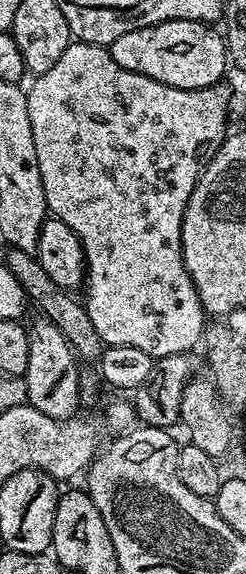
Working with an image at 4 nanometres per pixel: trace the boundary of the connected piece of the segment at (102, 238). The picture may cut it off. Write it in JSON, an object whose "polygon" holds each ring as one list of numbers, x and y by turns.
{"polygon":[[76,41,70,42,69,47,63,49,63,57,59,57,59,61,55,61,55,65,47,69,47,73,36,76,32,82,33,84,27,87,27,113,31,117,31,137,35,137,35,157,39,157,39,177,43,177,43,193,47,197,49,211,65,222,81,239,87,272,83,284,83,302,91,317,91,325,95,325,95,333,99,333,102,344,111,347,131,345,135,349,143,349,143,353,152,355,154,360,192,352,192,347,206,334,207,316,201,308,199,293,193,288,193,282,183,261,183,213,205,164,215,157,226,137,225,126,229,123,228,82,222,81,213,87,204,87,198,91,175,89,151,77,143,77,143,73,131,73,131,69,123,69,123,65,118,65,115,57,111,57,108,47]]}

